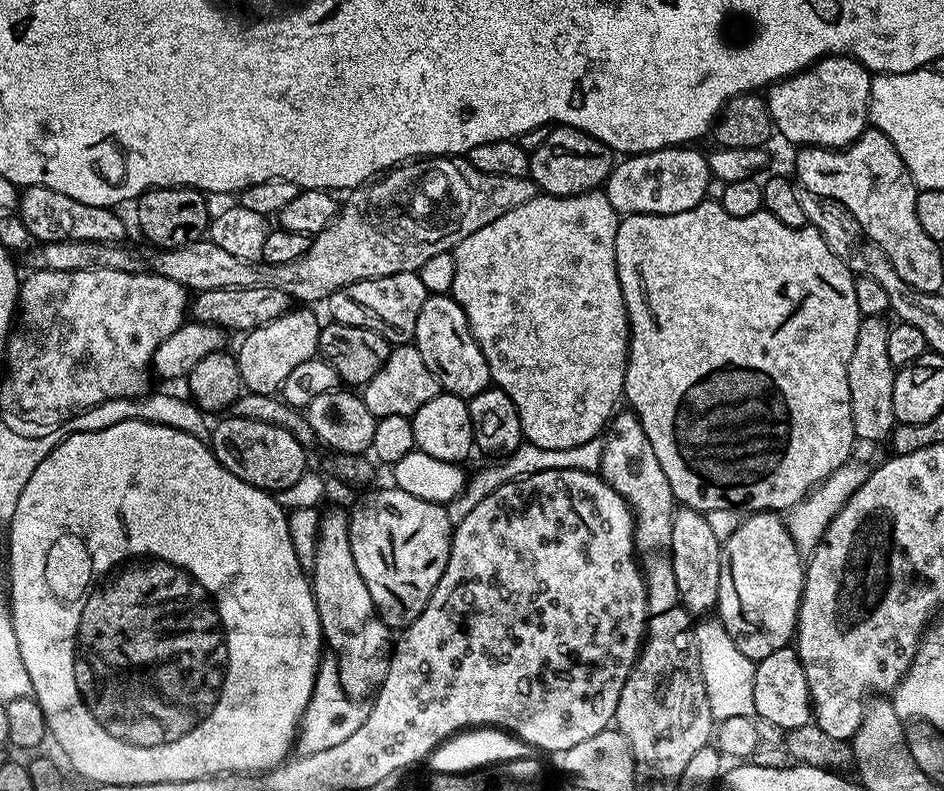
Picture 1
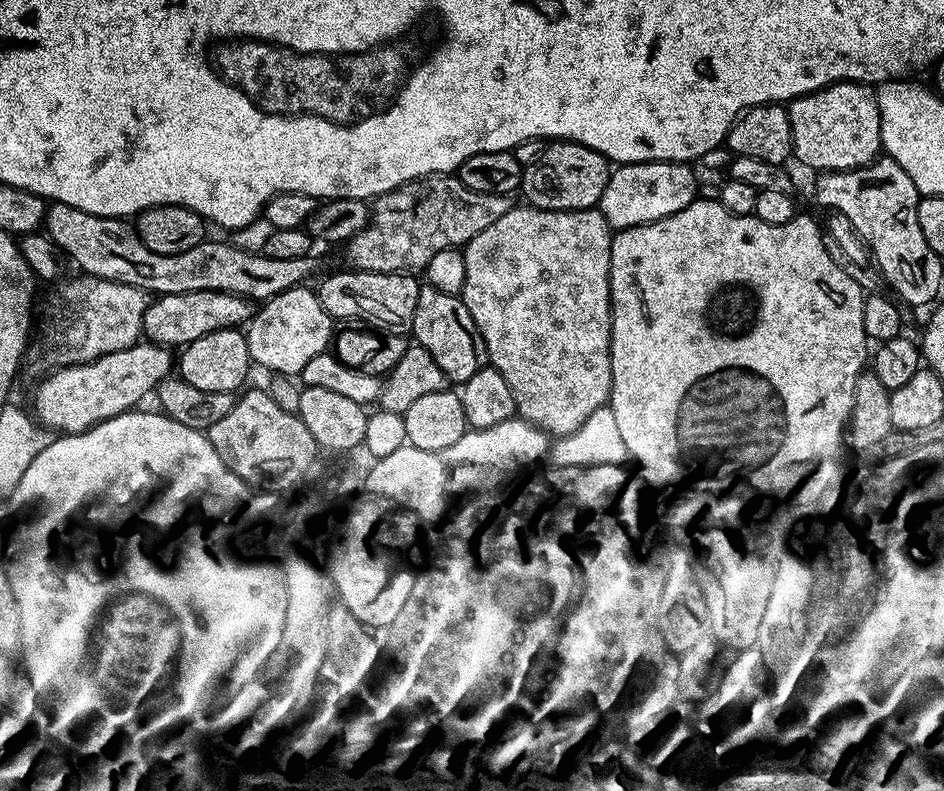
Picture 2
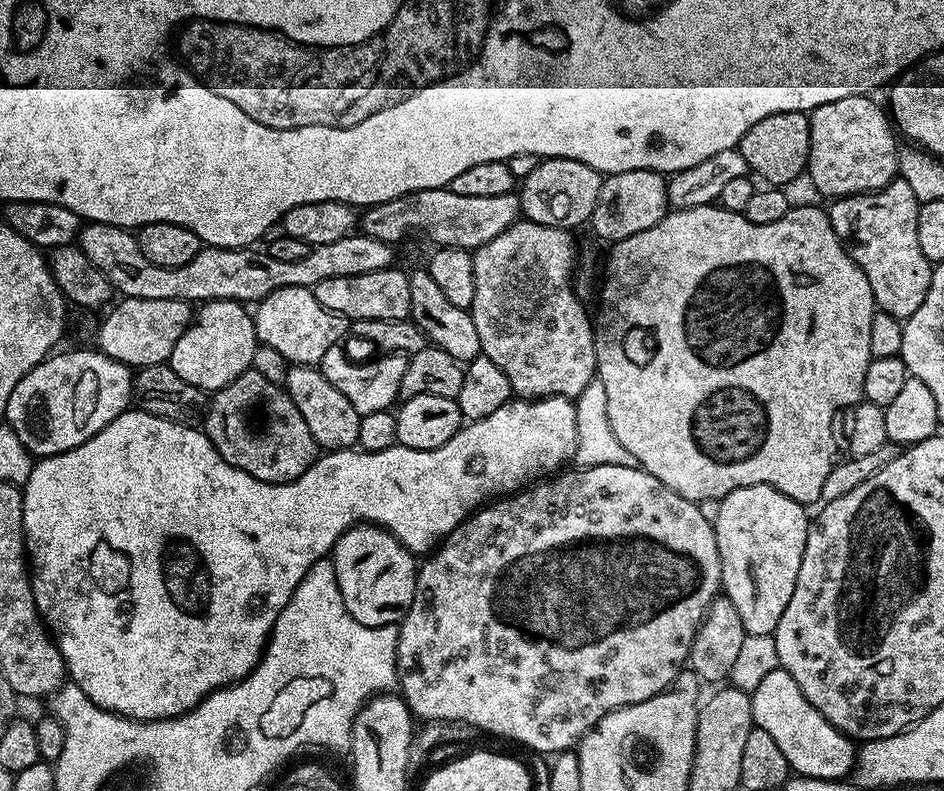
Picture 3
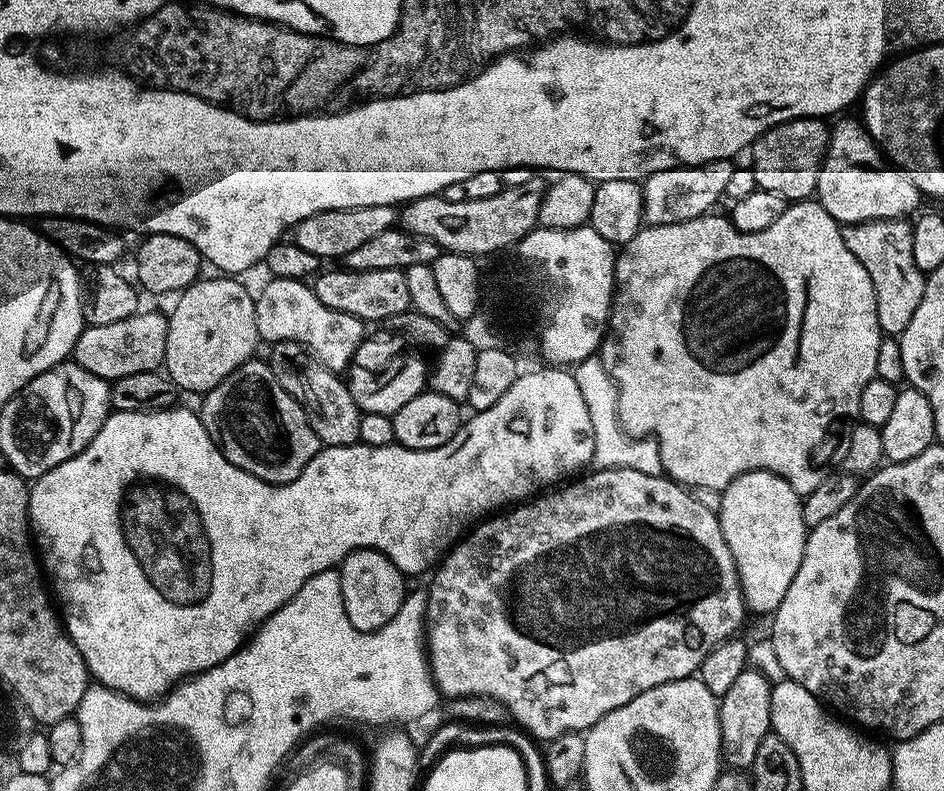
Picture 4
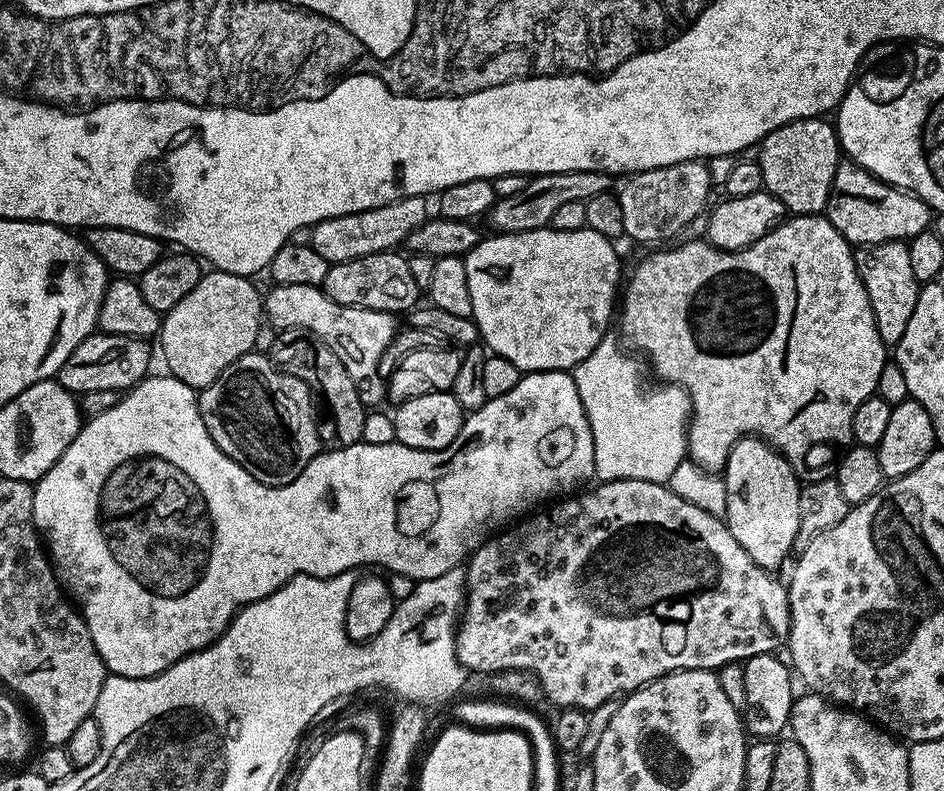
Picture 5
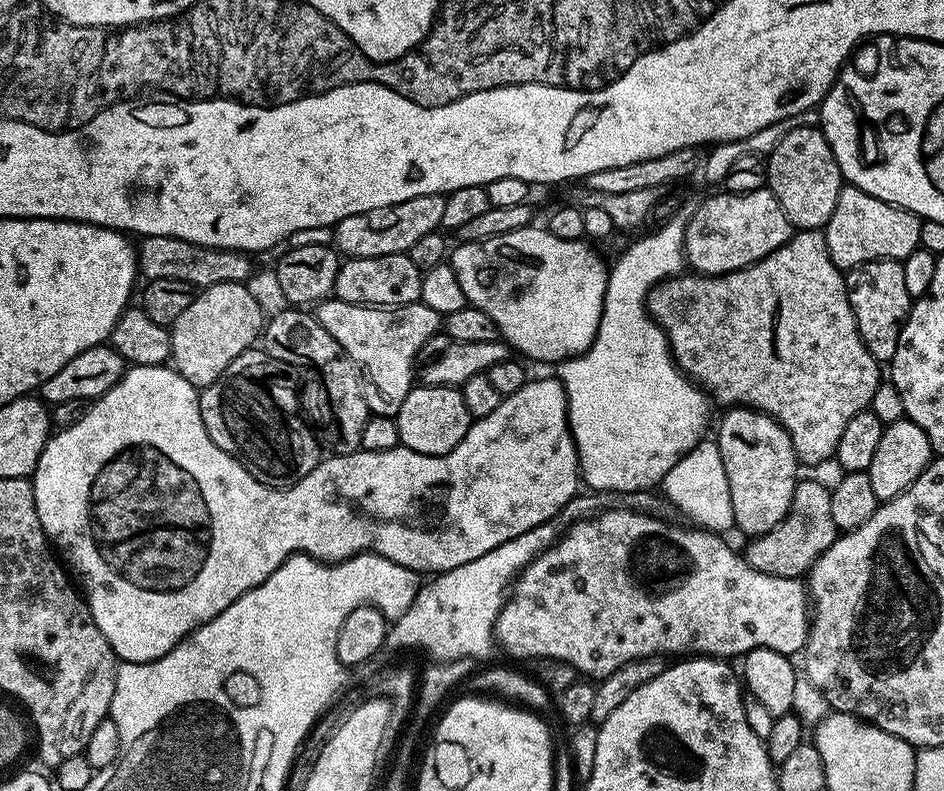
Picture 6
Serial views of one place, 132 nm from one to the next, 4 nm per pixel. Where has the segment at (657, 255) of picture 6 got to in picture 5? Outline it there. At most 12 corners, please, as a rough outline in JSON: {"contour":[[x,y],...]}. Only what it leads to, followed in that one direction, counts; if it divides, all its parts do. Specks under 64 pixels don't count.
{"contour":[[605,335],[570,372],[601,481],[663,484],[692,399]]}

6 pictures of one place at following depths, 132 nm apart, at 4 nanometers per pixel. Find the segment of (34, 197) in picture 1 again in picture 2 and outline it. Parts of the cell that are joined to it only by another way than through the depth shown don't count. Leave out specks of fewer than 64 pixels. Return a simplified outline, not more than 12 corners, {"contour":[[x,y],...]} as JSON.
{"contour":[[55,202],[44,228],[83,275],[156,296],[263,302],[301,287],[312,254],[212,238],[154,254],[127,219]]}

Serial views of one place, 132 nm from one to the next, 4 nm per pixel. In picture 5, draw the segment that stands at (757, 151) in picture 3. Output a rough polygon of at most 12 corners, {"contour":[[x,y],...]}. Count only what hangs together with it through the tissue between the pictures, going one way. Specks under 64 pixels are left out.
{"contour":[[827,119],[795,120],[758,145],[763,191],[823,213],[842,162]]}

